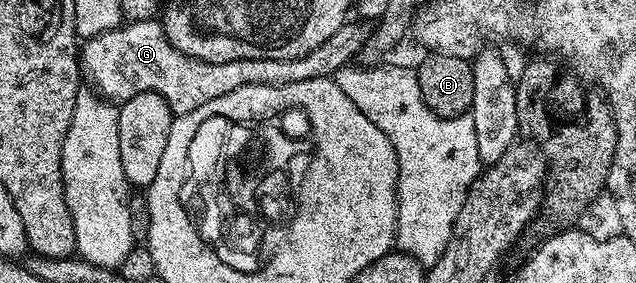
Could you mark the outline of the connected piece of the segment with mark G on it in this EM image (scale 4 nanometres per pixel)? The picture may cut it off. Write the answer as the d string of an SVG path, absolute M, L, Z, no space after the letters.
M156 18L135 20L86 38L79 51L79 62L84 74L97 82L96 90L110 101L124 101L139 93L154 91L165 98L174 116L186 115L199 109L199 105L207 105L207 101L215 101L215 97L243 89L243 85L291 85L315 77L330 78L340 67L356 60L365 40L371 35L364 22L353 22L347 21L332 37L327 37L319 49L311 49L311 53L303 57L212 63L175 49L165 35L164 26Z

